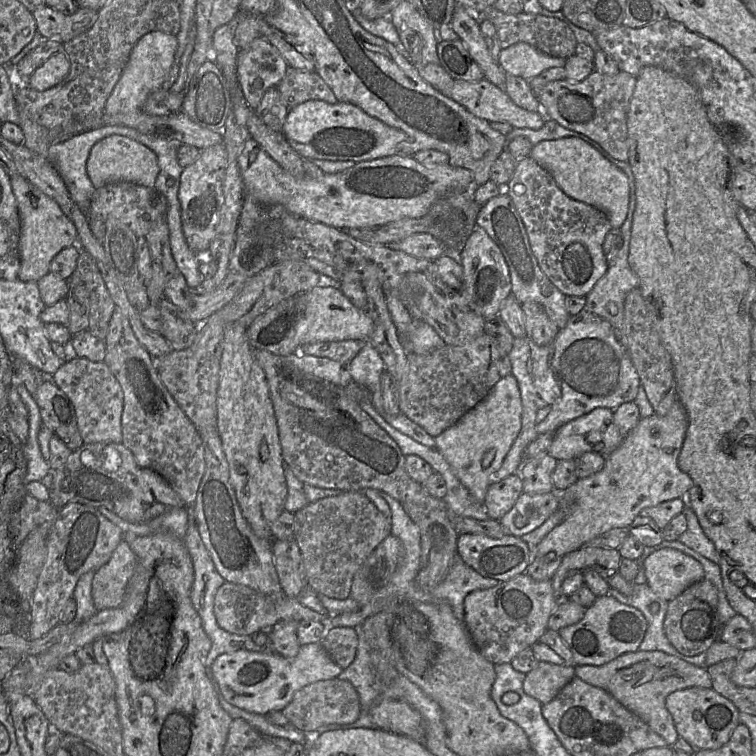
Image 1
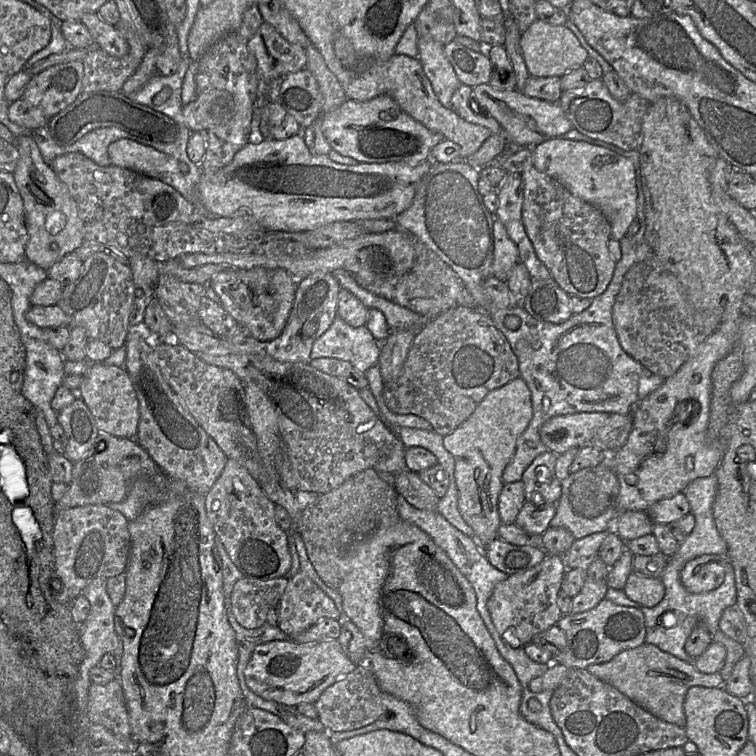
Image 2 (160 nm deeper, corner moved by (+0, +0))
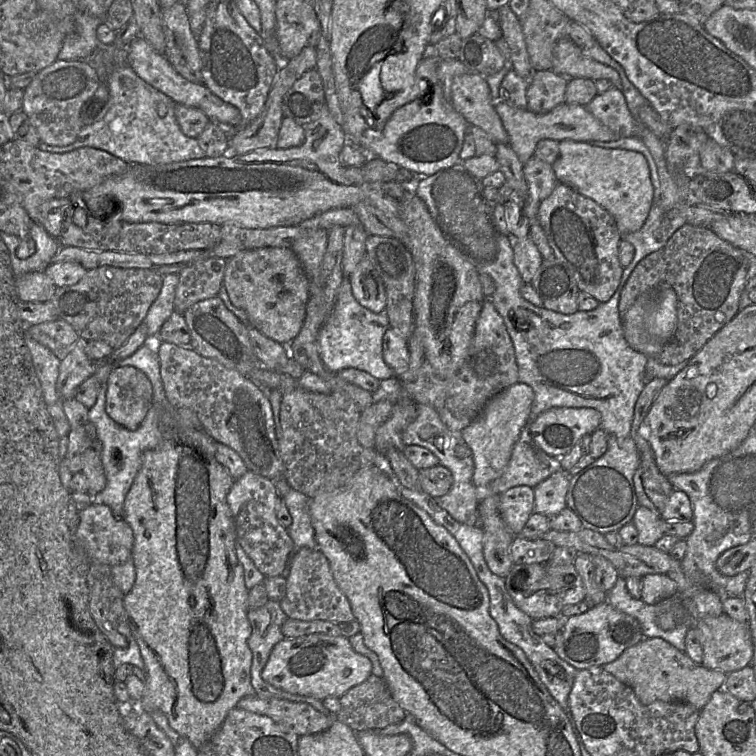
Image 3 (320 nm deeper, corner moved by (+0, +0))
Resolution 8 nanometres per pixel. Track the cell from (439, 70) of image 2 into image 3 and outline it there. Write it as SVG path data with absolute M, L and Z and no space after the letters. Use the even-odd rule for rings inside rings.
M476 73L456 76L451 85L451 104L470 126L482 129L496 145L509 144L485 77Z

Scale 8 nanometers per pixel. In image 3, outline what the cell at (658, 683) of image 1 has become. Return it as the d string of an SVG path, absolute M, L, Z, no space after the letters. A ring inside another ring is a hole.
M644 638L626 649L616 660L603 669L622 683L630 686L642 704L657 701L684 702L702 709L711 695L724 688L727 674L708 669L695 663L684 651L680 651L662 638Z

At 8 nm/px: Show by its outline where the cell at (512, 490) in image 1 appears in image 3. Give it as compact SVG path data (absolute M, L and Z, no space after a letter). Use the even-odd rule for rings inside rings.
M516 486L499 495L498 510L506 528L519 534L534 513L534 489Z

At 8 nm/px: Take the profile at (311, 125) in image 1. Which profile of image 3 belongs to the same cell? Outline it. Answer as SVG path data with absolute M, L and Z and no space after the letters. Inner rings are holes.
M440 58L422 59L416 76L428 82L426 94L395 110L382 131L367 130L359 147L371 156L393 162L416 176L431 176L462 162L459 155L470 124L443 95L438 79Z

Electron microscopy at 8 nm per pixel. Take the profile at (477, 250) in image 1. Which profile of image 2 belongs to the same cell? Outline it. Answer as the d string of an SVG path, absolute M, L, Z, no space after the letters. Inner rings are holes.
M495 219L493 224L494 252L492 275L501 281L507 278L518 262L518 249L510 239L503 223Z

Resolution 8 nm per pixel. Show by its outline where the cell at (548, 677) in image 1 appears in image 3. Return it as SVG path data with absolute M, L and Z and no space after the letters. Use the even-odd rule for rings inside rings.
M604 602L591 606L583 614L564 620L559 631L559 640L553 649L561 660L577 670L583 670L603 667L643 639L642 629L637 619Z

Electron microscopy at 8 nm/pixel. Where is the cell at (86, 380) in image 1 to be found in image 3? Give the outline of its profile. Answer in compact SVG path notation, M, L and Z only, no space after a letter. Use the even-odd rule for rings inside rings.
M115 366L106 387L105 411L117 424L136 430L152 403L152 386L146 375L130 366Z

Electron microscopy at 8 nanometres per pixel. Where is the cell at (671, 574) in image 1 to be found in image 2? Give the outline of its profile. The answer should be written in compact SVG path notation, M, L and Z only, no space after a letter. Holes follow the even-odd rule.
M702 555L688 561L680 573L682 585L695 594L719 587L725 578L726 556Z

